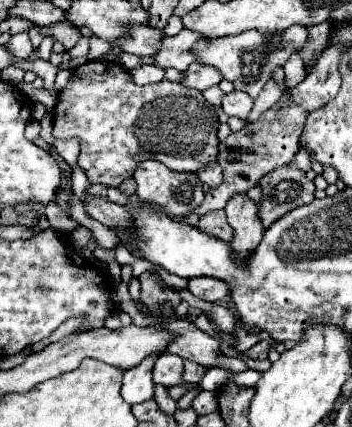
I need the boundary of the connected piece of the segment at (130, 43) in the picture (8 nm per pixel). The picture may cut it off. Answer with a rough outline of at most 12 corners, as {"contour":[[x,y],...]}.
{"contour":[[134,26],[120,50],[156,56],[162,30]]}

